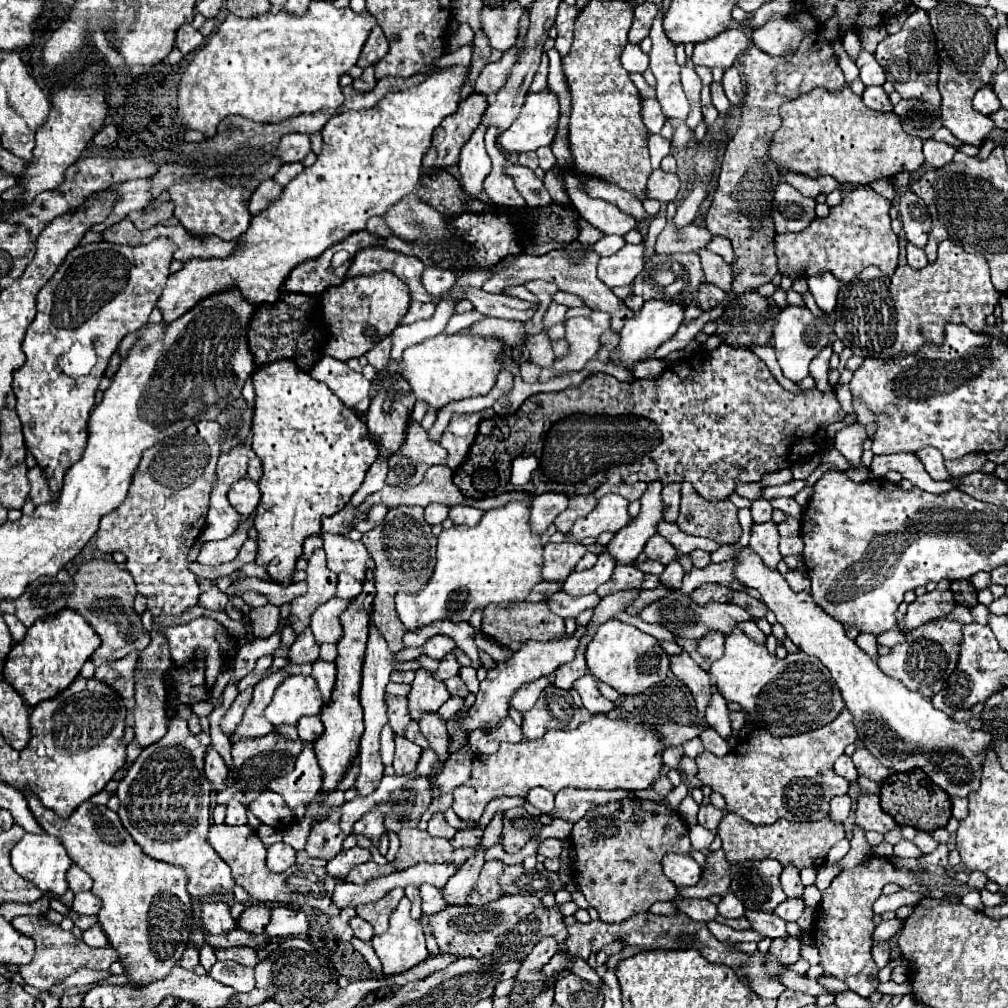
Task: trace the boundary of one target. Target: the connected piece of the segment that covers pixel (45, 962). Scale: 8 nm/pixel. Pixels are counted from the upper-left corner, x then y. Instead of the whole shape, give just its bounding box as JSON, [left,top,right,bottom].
[10,916,118,990]

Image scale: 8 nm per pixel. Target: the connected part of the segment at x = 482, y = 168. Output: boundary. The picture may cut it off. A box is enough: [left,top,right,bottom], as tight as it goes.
[458,124,492,196]

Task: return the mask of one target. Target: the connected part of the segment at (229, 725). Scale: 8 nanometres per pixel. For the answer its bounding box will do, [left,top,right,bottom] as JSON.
[220,688,252,736]

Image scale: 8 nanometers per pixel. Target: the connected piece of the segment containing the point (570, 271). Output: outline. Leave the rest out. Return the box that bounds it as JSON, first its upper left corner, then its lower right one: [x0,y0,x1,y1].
[482,242,632,332]

